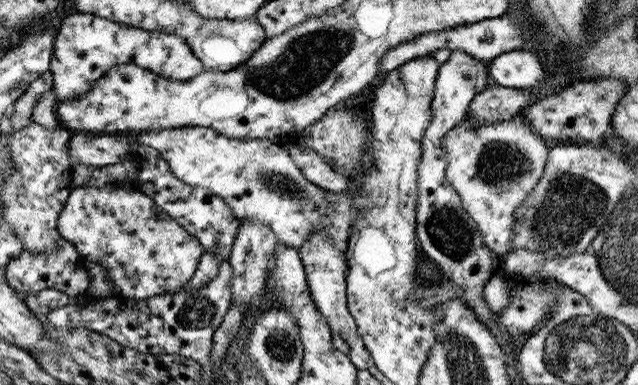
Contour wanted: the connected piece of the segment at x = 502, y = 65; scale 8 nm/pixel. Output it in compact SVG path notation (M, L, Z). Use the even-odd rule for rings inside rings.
M527 48L502 53L490 61L488 69L492 80L506 88L541 90L547 83L538 53Z

